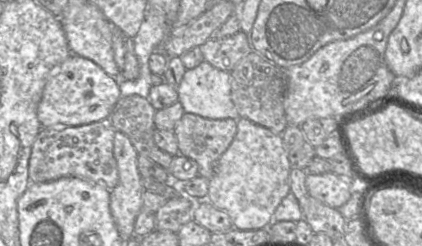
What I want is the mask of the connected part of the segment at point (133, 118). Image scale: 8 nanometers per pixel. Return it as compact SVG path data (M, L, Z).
M133 94L119 98L109 119L116 131L129 138L138 154L168 170L173 156L160 150L154 142L155 112L148 98Z

